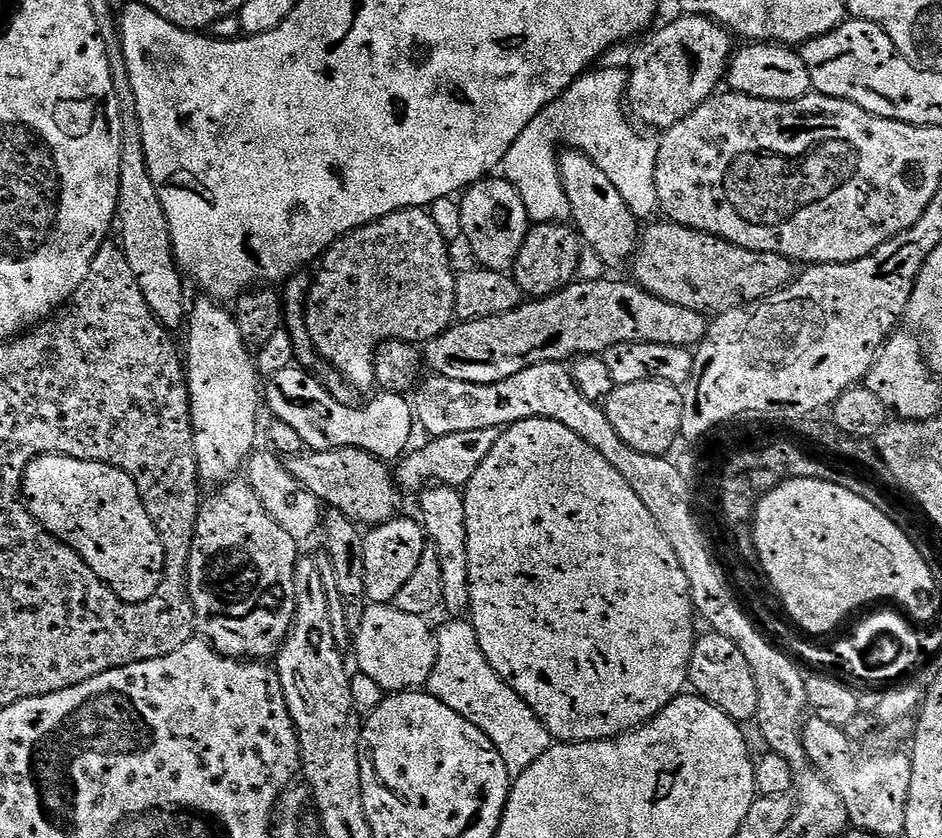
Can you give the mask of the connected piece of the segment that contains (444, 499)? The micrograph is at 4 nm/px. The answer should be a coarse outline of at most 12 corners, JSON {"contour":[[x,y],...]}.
{"contour":[[436,482],[418,516],[442,566],[443,607],[471,609],[463,491]]}

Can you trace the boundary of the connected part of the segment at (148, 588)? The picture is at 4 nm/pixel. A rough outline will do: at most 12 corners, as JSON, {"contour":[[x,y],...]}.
{"contour":[[48,453],[22,495],[116,596],[153,596],[165,550],[137,484]]}

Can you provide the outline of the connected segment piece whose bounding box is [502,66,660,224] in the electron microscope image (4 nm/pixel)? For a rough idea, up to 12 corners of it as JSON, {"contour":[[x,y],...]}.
{"contour":[[585,72],[506,150],[532,224],[572,215],[561,146],[587,154],[638,218],[660,145],[626,111],[629,73]]}

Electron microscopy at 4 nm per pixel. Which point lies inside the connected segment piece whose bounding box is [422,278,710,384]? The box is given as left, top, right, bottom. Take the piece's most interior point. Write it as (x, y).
(586, 318)

